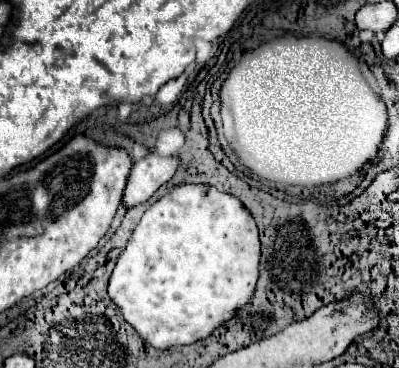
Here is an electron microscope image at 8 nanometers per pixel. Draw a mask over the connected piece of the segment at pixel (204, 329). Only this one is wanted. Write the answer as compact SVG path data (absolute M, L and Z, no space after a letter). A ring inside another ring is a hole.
M186 183L186 185L178 185L174 187L168 195L164 195L160 201L156 201L140 219L140 223L136 225L132 239L128 241L126 249L122 251L112 275L110 275L110 283L108 283L108 295L114 301L114 305L120 309L122 317L126 323L130 323L136 333L154 349L170 349L170 347L180 347L180 345L192 345L196 341L204 341L208 339L218 327L226 325L230 319L236 317L236 313L246 307L252 301L256 283L258 283L258 265L260 265L260 237L258 237L258 227L256 221L252 219L250 211L242 205L240 199L236 199L230 193L222 193L216 187L210 185L194 185L194 183Z

